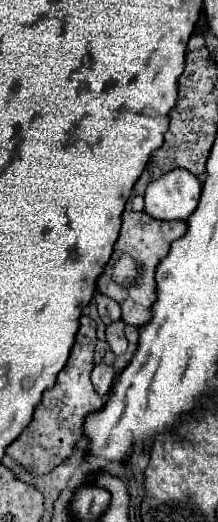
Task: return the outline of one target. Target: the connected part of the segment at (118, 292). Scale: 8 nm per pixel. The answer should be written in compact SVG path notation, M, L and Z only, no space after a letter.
M124 211L114 253L98 277L98 291L120 303L124 323L142 327L150 321L150 305L156 301L156 265L162 257L166 257L172 241L182 237L186 229L184 221L158 221L152 215L146 215L146 211Z

